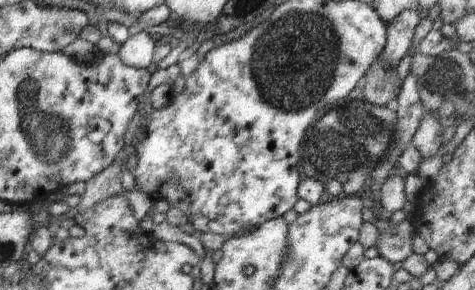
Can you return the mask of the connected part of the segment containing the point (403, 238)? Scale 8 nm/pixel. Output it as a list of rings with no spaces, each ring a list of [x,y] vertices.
[[[388,221],[390,230],[388,232],[379,232],[376,247],[379,257],[384,258],[386,262],[394,264],[395,262],[404,262],[412,253],[412,224],[402,222],[392,224]]]

